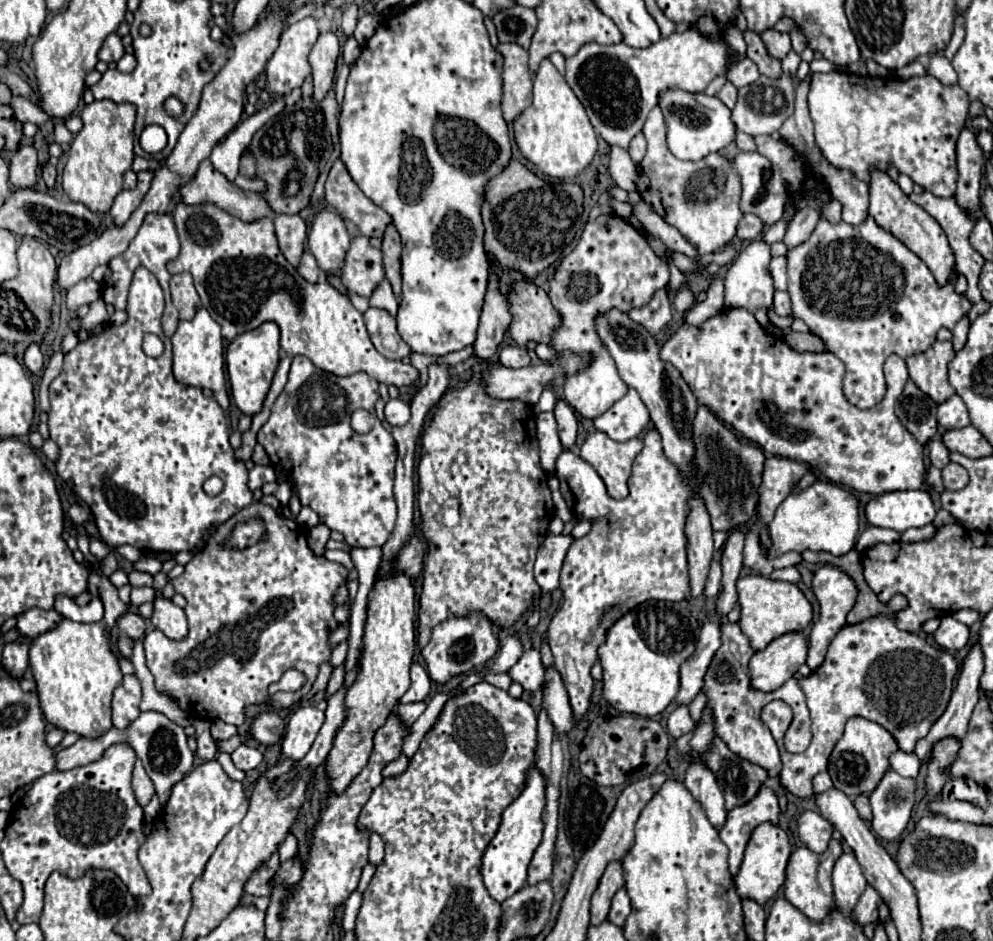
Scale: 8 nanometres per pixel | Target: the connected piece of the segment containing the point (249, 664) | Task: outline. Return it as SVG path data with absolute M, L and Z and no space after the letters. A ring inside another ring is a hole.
M254 501L252 505L244 507L232 519L216 527L210 535L204 551L196 553L186 565L184 573L172 579L176 593L182 593L186 599L186 617L190 625L188 639L176 643L164 637L158 629L146 633L144 637L144 651L146 651L146 665L156 679L156 691L160 695L168 695L176 701L176 705L188 715L206 721L222 719L224 723L240 727L246 719L248 705L264 705L268 703L274 711L284 711L294 707L314 685L318 677L318 669L322 663L330 661L332 643L330 635L338 629L338 621L334 619L334 593L346 581L348 569L340 563L328 561L322 555L316 555L306 541L306 531L298 527L294 519L280 515L270 505L262 501ZM248 517L262 517L266 525L267 538L246 551L228 551L223 542L230 536L230 529ZM288 669L300 669L308 681L296 693L276 691L274 695L268 693L268 687L284 675Z

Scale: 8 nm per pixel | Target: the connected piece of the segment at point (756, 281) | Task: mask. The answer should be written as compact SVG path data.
M756 239L752 243L748 243L736 257L736 261L730 265L728 273L726 273L726 309L748 309L752 313L756 313L760 307L770 307L772 305L772 295L774 295L774 285L772 285L772 277L768 271L770 265L770 247Z

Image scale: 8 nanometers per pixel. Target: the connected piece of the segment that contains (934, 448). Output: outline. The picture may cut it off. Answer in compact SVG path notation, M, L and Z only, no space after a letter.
M932 439L928 443L928 451L930 451L930 463L936 467L936 469L944 469L950 459L948 459L948 449L946 445L940 441L940 439Z

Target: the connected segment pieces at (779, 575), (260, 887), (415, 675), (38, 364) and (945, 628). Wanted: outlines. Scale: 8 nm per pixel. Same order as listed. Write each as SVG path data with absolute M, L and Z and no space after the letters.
M784 567L784 569L776 569L770 575L772 579L780 579L780 581L788 581L788 583L798 583L800 579L800 571L796 567Z
M274 853L252 877L250 881L246 883L246 893L250 895L270 895L270 881L272 881L272 875L276 875L280 867L280 861L278 861L278 853Z
M414 663L410 669L410 689L400 697L400 703L414 703L414 701L424 701L430 693L430 677L426 669L420 663Z
M30 345L30 347L26 349L26 353L24 353L24 363L26 363L26 367L28 367L34 375L40 375L42 365L44 365L44 355L42 355L42 351L40 351L38 345Z
M950 615L942 617L942 623L934 633L934 641L946 651L960 651L962 647L966 647L968 639L970 639L970 627L956 621Z

